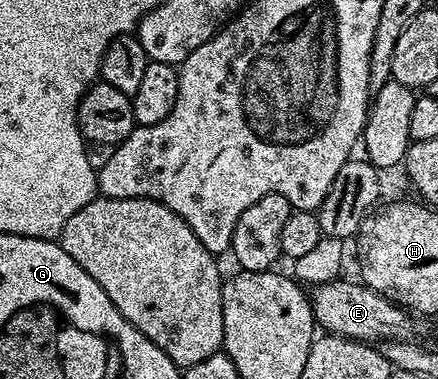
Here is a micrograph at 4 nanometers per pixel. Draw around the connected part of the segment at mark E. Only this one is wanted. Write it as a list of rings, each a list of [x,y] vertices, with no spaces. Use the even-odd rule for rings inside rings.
[[[334,280],[324,282],[322,286],[312,287],[311,301],[313,304],[313,321],[322,331],[330,335],[347,338],[354,342],[376,344],[387,340],[400,342],[412,339],[413,322],[410,311],[400,307],[390,298],[377,294],[360,280],[341,282]]]

